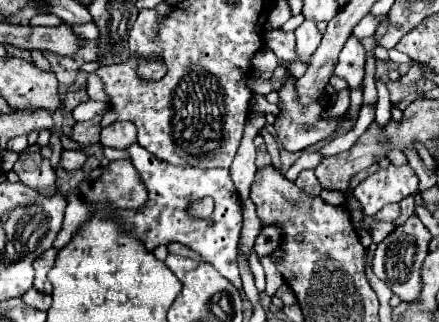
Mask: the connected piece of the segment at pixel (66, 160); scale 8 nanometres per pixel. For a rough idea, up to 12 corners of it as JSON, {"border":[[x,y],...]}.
{"border":[[63,150],[61,166],[77,170],[85,164],[87,156],[81,150]]}

